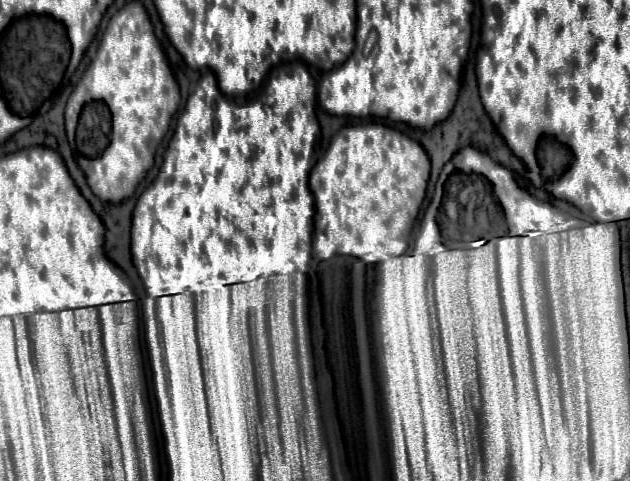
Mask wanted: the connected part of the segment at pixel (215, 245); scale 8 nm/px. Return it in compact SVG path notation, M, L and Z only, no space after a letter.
M299 60L284 61L273 67L269 74L269 82L265 84L263 92L253 98L239 102L235 98L227 98L221 94L215 82L215 74L207 72L201 82L197 84L195 92L189 96L183 114L177 120L173 138L167 146L163 168L155 182L139 196L137 206L133 210L133 228L131 228L131 256L133 264L143 280L147 294L157 301L157 310L161 305L167 305L167 295L181 294L195 290L197 284L209 284L221 280L221 284L237 284L237 282L251 282L259 276L273 276L273 274L300 273L301 281L307 281L307 272L312 252L313 234L313 194L309 190L309 170L313 166L313 152L317 142L319 124L315 118L315 82L307 70L307 66Z

